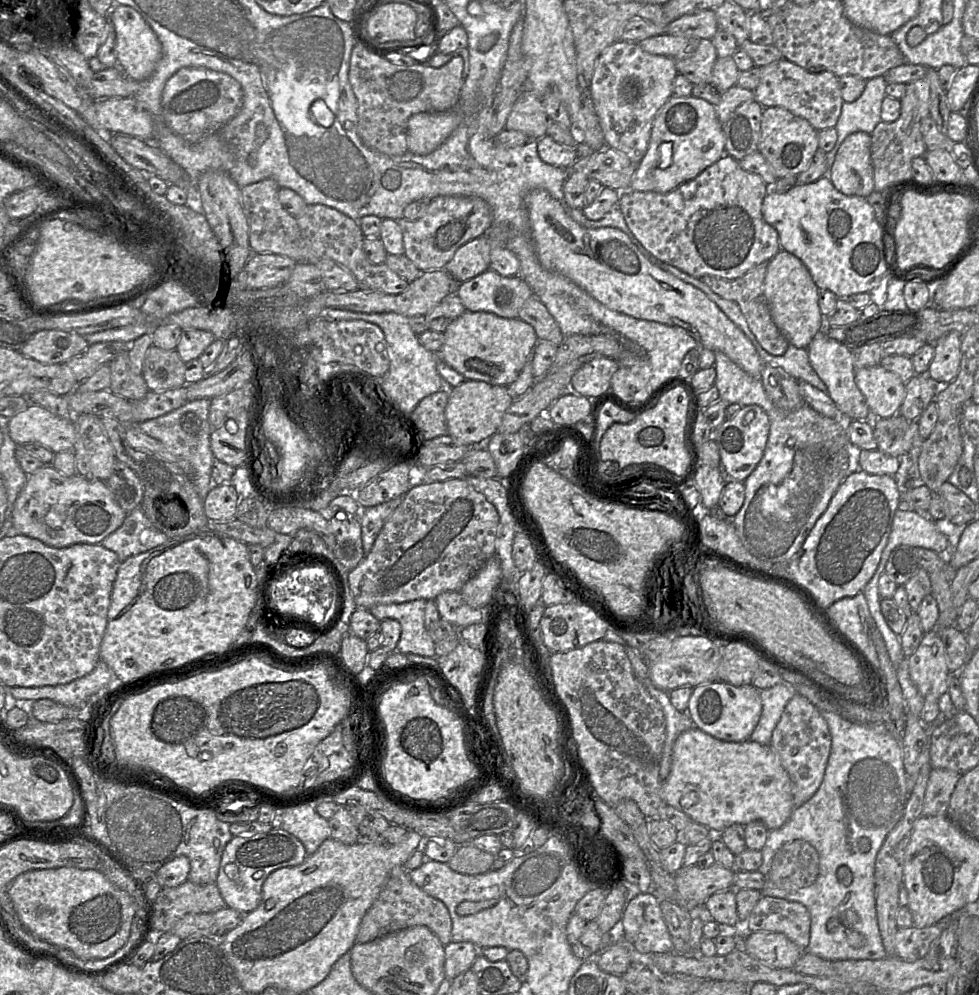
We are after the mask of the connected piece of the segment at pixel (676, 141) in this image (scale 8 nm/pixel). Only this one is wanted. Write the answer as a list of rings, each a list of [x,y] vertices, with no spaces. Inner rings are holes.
[[[692,95],[671,96],[655,116],[648,150],[637,164],[629,189],[668,193],[694,179],[718,161],[725,151],[724,125],[717,118],[715,106]],[[664,142],[672,145],[673,159],[665,169],[659,167],[660,147]]]

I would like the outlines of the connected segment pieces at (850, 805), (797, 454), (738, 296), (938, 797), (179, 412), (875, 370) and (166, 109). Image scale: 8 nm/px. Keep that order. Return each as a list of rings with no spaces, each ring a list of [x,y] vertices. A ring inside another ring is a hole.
[[[820,711],[825,719],[830,735],[831,749],[823,780],[816,793],[800,807],[795,807],[786,823],[778,829],[769,830],[768,838],[762,848],[763,861],[758,869],[765,876],[761,896],[782,898],[801,903],[810,914],[810,939],[805,952],[825,960],[879,960],[887,957],[883,946],[876,916],[874,868],[876,856],[888,833],[901,819],[907,801],[907,774],[902,760],[902,749],[898,741],[883,723],[864,726],[850,722],[840,715]],[[796,839],[811,844],[819,855],[819,872],[815,882],[809,887],[788,892],[775,886],[769,879],[772,858],[780,847]],[[853,910],[859,919],[850,924],[845,912]],[[830,919],[838,921],[837,928],[827,929]]]
[[[720,351],[715,354],[716,380],[720,399],[728,404],[741,406],[758,405],[768,415],[770,432],[764,455],[744,480],[745,500],[740,510],[732,518],[732,524],[744,547],[753,556],[771,563],[788,563],[801,549],[819,517],[827,509],[830,500],[840,484],[859,467],[856,465],[856,448],[846,432],[846,417],[835,420],[821,415],[805,403],[792,413],[778,410],[766,394],[761,378],[755,378],[734,363]]]
[[[768,263],[759,264],[738,279],[722,279],[713,276],[703,276],[697,279],[708,285],[721,298],[736,302],[762,348],[771,355],[782,356],[787,351],[789,342],[774,323],[764,295],[763,284],[767,265]]]
[[[932,769],[928,778],[922,816],[946,815],[950,797],[962,774],[947,769]]]
[[[197,399],[197,400],[193,400],[193,401],[188,401],[186,402],[183,406],[165,414],[165,415],[162,415],[160,417],[157,417],[157,418],[154,418],[154,419],[150,419],[150,420],[147,420],[147,421],[144,421],[144,422],[141,422],[141,423],[138,423],[138,424],[129,424],[129,425],[135,425],[138,429],[140,429],[143,433],[149,435],[150,437],[152,438],[155,438],[157,440],[159,440],[162,444],[165,445],[165,447],[174,455],[176,456],[179,456],[179,457],[183,457],[185,459],[187,459],[191,465],[192,465],[192,483],[199,495],[199,497],[201,498],[202,500],[202,503],[204,501],[204,499],[206,498],[209,490],[213,487],[213,480],[212,480],[212,477],[211,477],[211,468],[212,468],[212,462],[214,460],[214,455],[212,453],[212,450],[211,450],[211,447],[210,447],[210,434],[211,434],[211,431],[212,431],[212,426],[210,425],[209,423],[209,409],[210,409],[210,402],[211,402],[211,399]]]
[[[881,365],[855,371],[855,382],[870,409],[872,418],[890,418],[899,412],[906,396],[905,383]]]
[[[184,67],[166,82],[162,93],[164,120],[177,135],[188,141],[199,141],[215,135],[219,126],[226,125],[242,106],[241,85],[230,75],[206,68]]]

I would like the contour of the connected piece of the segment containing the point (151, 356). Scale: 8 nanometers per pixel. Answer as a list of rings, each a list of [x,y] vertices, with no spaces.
[[[151,345],[145,354],[142,376],[150,391],[157,393],[186,385],[185,363],[176,350]]]

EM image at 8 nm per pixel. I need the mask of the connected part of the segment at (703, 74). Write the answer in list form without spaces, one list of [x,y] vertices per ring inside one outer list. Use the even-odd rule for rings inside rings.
[[[701,38],[691,56],[675,60],[678,73],[684,75],[692,84],[711,83],[713,66],[718,59],[711,39]]]

